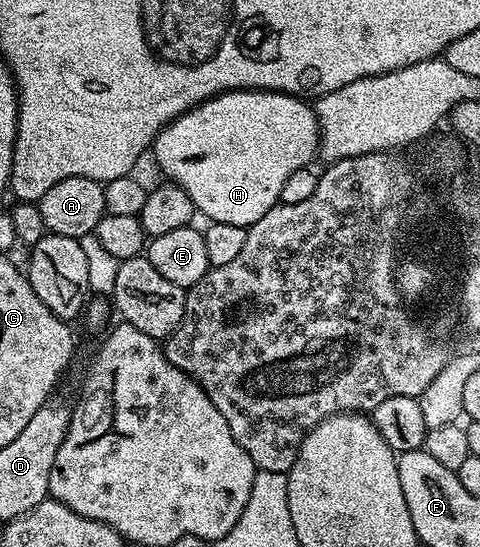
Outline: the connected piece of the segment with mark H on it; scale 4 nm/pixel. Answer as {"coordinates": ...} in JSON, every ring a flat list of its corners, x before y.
{"coordinates":[[226,90,173,118,154,137,152,155,165,177,188,192,195,211,210,222,236,224,249,228,273,206,279,205,284,180,292,172,305,170,316,158,318,117,309,101,278,90]]}

